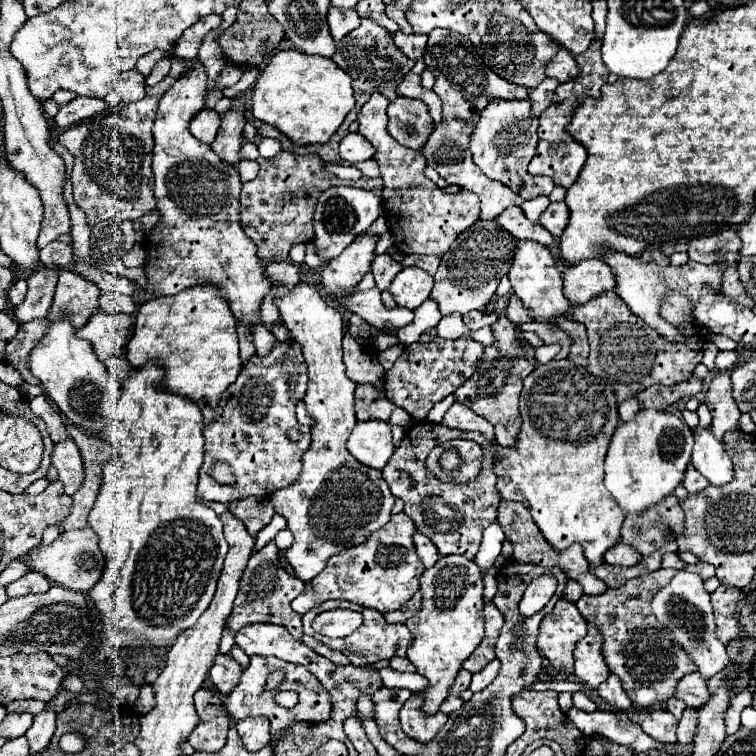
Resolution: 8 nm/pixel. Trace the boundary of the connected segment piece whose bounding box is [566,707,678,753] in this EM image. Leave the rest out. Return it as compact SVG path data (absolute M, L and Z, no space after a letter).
M572 707L568 713L568 719L586 735L592 737L596 733L616 741L616 743L624 743L628 747L632 747L636 753L648 751L648 749L660 749L660 751L668 751L668 753L678 753L678 745L676 743L660 743L656 739L652 739L650 735L646 735L640 725L632 723L626 715L620 713L610 713L610 711L582 711Z

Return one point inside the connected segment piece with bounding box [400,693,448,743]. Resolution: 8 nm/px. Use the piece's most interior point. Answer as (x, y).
(416, 724)

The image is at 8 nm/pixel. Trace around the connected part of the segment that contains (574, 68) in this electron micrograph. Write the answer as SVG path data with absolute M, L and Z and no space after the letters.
M560 49L558 55L546 67L546 77L554 77L560 83L572 81L574 77L578 77L578 73L580 73L580 67L566 49Z

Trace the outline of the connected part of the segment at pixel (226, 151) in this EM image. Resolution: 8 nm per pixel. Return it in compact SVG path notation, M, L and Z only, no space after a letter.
M234 101L232 111L228 115L222 115L222 127L218 131L216 141L210 145L212 151L232 167L238 167L238 163L242 161L240 149L244 143L242 139L244 123L246 123L244 105L240 101Z

